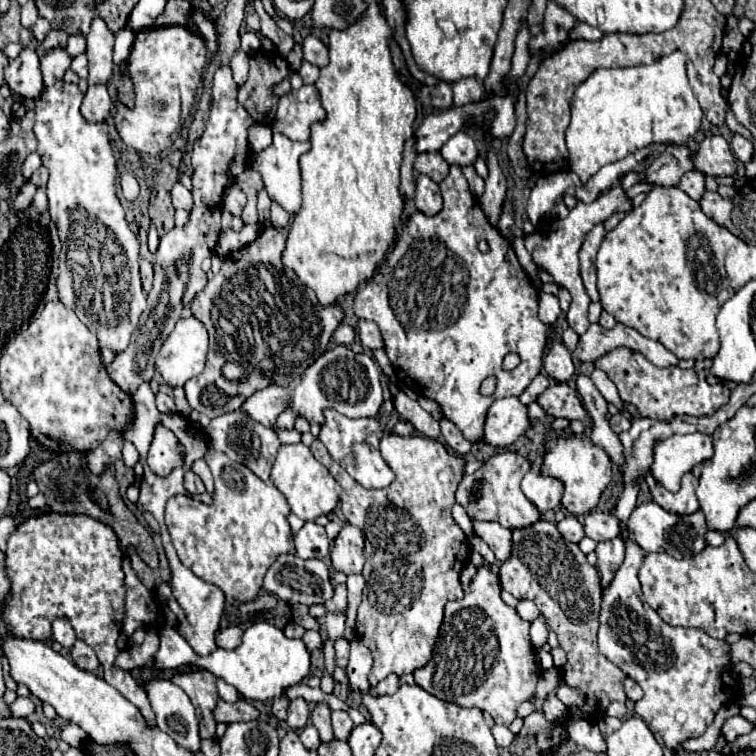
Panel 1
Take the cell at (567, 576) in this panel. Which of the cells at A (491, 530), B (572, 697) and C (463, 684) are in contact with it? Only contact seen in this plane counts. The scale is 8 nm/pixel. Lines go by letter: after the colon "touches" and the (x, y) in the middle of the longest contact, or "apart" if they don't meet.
A: touches (511, 549)
B: touches (579, 690)
C: touches (499, 581)

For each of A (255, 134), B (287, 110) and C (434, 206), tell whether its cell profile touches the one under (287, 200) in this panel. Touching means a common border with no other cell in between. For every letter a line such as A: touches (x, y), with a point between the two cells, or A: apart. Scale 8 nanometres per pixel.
A: touches (267, 147)
B: touches (289, 137)
C: apart

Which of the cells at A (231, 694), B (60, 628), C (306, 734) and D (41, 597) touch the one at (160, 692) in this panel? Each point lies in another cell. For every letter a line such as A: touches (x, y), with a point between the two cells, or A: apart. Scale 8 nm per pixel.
A: apart
B: apart
C: apart
D: touches (150, 703)

